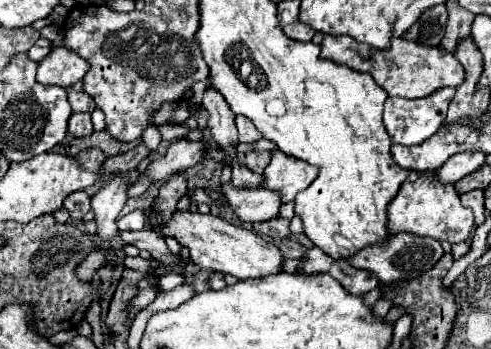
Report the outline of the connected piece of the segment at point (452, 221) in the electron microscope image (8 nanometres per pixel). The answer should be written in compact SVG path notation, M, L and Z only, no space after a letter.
M433 171L421 173L415 183L405 181L401 185L397 197L389 203L387 217L389 217L391 233L409 231L415 235L429 235L437 241L449 241L449 243L463 243L471 237L471 231L473 231L471 209L463 207L455 187L437 181Z

